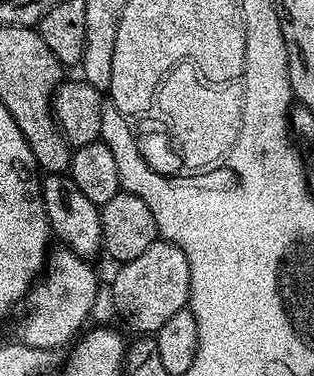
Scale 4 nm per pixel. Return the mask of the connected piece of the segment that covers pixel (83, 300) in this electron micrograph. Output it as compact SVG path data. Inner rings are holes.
M65 248L56 250L47 257L43 271L28 295L30 307L18 322L17 341L38 350L49 351L57 342L73 339L87 325L86 317L98 298L98 274L90 267L93 265L76 252Z

